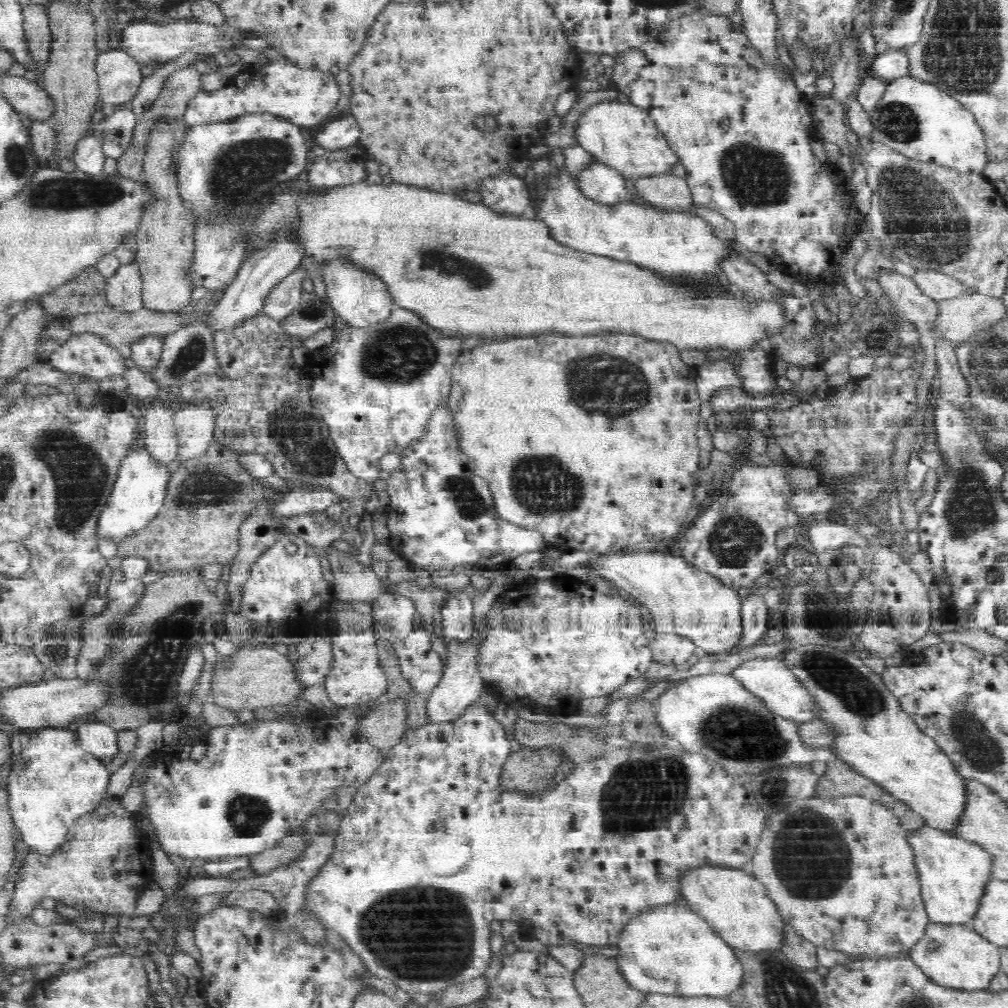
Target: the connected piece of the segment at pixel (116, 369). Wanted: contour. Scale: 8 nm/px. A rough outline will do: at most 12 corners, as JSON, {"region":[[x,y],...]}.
{"region":[[98,335],[68,338],[44,360],[100,381],[122,375],[116,347]]}

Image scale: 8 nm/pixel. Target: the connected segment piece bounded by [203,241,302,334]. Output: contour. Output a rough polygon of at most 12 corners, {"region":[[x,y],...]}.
{"region":[[290,241],[248,255],[212,304],[214,334],[262,313],[271,288],[298,269]]}

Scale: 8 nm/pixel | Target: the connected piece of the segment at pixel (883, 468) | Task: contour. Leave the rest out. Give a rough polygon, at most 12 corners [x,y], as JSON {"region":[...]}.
{"region":[[889,364],[797,407],[767,412],[770,436],[822,482],[877,463],[843,502],[882,494],[894,434],[917,410],[911,366]]}

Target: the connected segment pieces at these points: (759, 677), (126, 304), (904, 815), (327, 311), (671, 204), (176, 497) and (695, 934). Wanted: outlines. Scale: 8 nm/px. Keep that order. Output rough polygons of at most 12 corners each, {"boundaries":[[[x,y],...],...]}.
{"boundaries":[[[782,656],[749,658],[733,674],[768,709],[804,723],[824,706]],[[137,264],[106,280],[107,309],[144,309]],[[838,759],[824,768],[820,798],[859,793],[897,810],[906,828],[926,826],[924,817],[874,780]],[[302,290],[281,324],[300,342],[328,328],[338,316],[330,299]],[[664,174],[634,181],[650,206],[682,211],[694,204],[686,178]],[[216,437],[182,459],[119,556],[168,572],[240,552],[283,496]],[[644,911],[616,957],[644,992],[726,998],[744,965],[703,917]]]}

